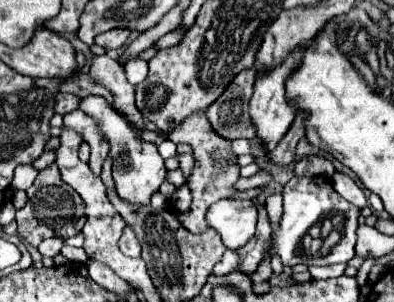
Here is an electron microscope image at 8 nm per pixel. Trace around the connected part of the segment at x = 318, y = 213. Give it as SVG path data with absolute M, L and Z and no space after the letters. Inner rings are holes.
M293 177L283 189L283 215L279 221L279 229L271 233L271 241L263 253L263 259L271 259L273 255L277 255L287 267L293 267L297 263L349 263L355 257L355 229L359 225L357 217L359 209L337 195L329 179Z

